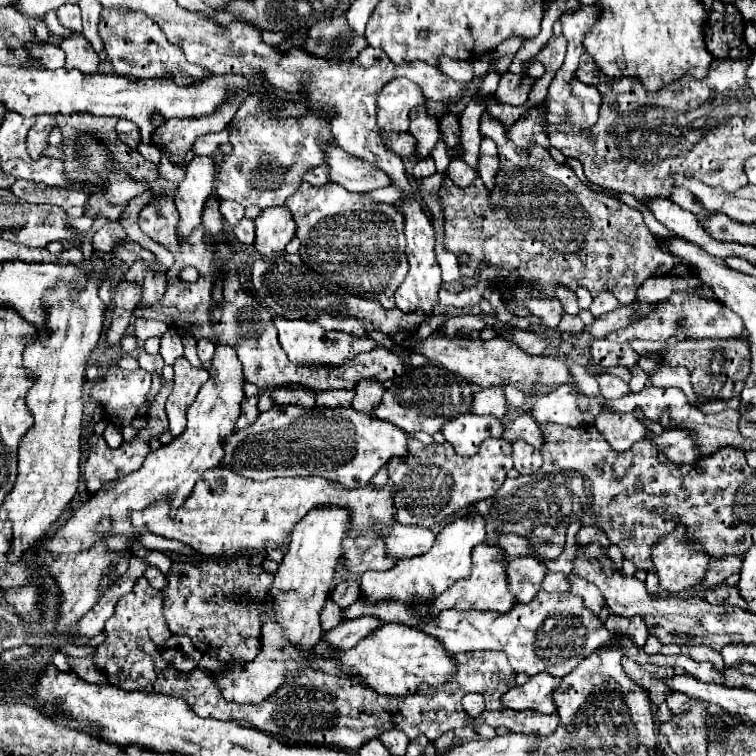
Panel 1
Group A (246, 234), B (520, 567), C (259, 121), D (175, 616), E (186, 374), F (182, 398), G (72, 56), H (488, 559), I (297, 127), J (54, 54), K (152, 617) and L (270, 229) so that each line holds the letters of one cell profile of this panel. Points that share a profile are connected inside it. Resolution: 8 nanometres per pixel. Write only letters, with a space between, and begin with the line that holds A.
A
B
C I
D
E F
G
H
J
K
L

